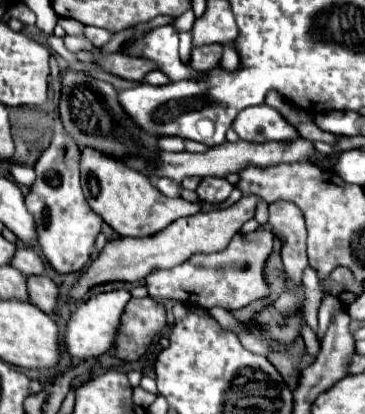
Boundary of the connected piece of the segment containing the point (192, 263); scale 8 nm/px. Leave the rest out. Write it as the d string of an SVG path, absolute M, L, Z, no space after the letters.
M262 229L244 235L238 233L232 237L230 245L224 251L208 255L198 253L172 269L154 269L144 279L148 295L174 299L186 307L222 307L228 311L242 309L256 299L266 299L270 297L272 289L264 277L264 265L272 253L272 243L272 233Z

